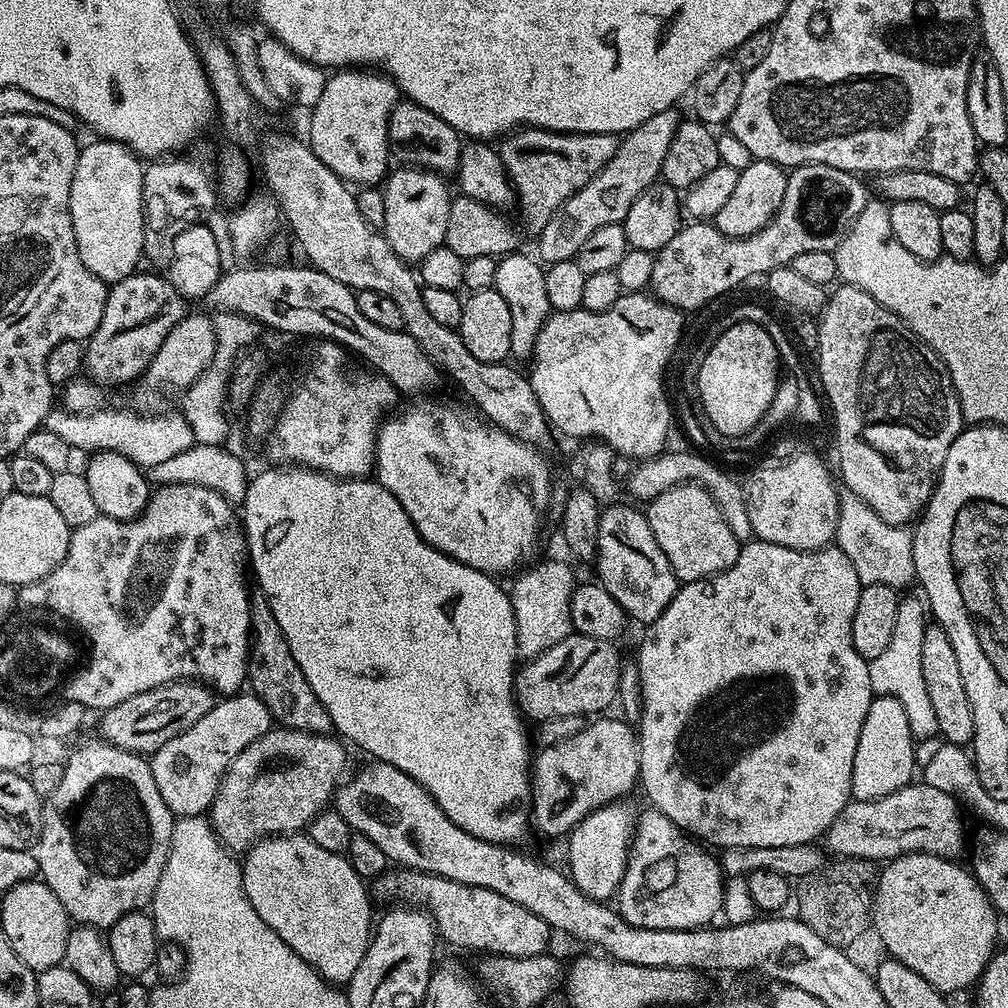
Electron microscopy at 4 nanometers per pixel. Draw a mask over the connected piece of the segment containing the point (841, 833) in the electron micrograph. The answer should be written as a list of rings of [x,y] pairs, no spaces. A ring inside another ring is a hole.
[[[913,782],[877,800],[849,800],[824,833],[822,844],[829,853],[833,852],[833,857],[869,862],[887,862],[911,852],[956,858],[964,848],[964,824],[960,821],[959,807],[952,794],[923,782]]]

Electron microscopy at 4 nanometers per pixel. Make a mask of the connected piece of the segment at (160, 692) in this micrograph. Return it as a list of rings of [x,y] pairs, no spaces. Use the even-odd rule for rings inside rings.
[[[176,680],[173,684],[163,684],[154,690],[134,694],[134,698],[118,702],[118,706],[103,709],[99,735],[127,752],[151,754],[166,746],[170,738],[182,734],[182,730],[190,730],[190,726],[194,726],[202,714],[210,714],[216,701],[217,697],[207,684],[194,680]]]

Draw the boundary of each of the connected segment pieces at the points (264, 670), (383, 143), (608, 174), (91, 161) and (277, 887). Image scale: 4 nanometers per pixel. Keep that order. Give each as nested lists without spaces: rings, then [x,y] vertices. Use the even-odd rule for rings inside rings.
[[[259,590],[251,593],[252,601],[252,646],[248,650],[248,679],[252,684],[251,691],[270,710],[273,721],[279,727],[302,730],[319,736],[329,735],[333,731],[330,714],[326,714],[326,706],[318,702],[318,694],[310,690],[310,682],[306,682],[306,674],[302,674],[302,666],[294,662],[294,654],[290,654],[290,646],[286,646],[286,638],[282,634],[282,626],[274,619],[274,610],[266,602]]]
[[[336,70],[327,77],[322,98],[310,109],[306,143],[323,164],[352,186],[376,186],[389,175],[388,119],[402,93],[392,77],[376,70]]]
[[[676,108],[662,110],[662,114],[654,114],[654,118],[646,118],[642,126],[623,133],[618,154],[567,200],[546,222],[546,226],[538,233],[540,240],[536,244],[539,259],[545,265],[554,262],[566,262],[575,257],[578,246],[594,234],[594,230],[602,226],[619,224],[624,221],[630,206],[634,206],[634,198],[642,194],[642,190],[661,179],[662,162],[666,162],[666,150],[670,150],[670,142],[678,130],[682,116]]]
[[[96,138],[93,141],[93,144],[87,145],[85,143],[81,147],[80,157],[74,166],[74,178],[70,182],[70,218],[74,226],[74,242],[78,246],[78,254],[86,266],[86,270],[90,270],[90,274],[94,274],[97,278],[104,281],[105,284],[111,286],[118,283],[122,278],[133,275],[142,264],[144,254],[144,199],[142,198],[142,182],[144,181],[145,165],[142,163],[141,157],[137,156],[131,148],[126,147],[124,144],[119,144],[117,140]]]
[[[307,834],[287,836],[266,836],[248,849],[242,860],[244,889],[250,906],[258,910],[258,918],[298,954],[308,965],[329,984],[347,985],[348,980],[358,970],[358,962],[368,949],[368,941],[374,931],[372,900],[368,897],[369,885],[350,866],[347,855],[330,850],[322,850]]]

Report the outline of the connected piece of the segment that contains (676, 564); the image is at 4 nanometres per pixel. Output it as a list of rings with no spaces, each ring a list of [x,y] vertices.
[[[679,484],[658,494],[658,498],[647,501],[646,515],[650,530],[654,530],[654,538],[658,538],[658,546],[662,546],[662,554],[666,554],[677,581],[707,580],[734,566],[741,541],[730,534],[722,510],[700,484]]]

